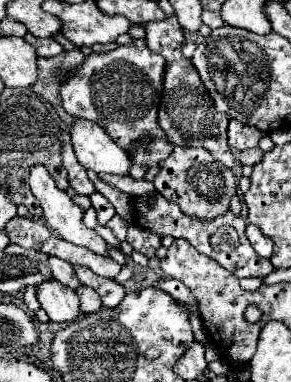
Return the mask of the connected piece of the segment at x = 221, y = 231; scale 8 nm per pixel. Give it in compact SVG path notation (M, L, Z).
M151 193L151 195L143 195L143 197L135 197L133 201L133 213L135 213L135 223L139 223L141 227L165 237L171 235L175 239L187 239L199 253L215 259L221 267L225 267L227 271L231 271L233 275L241 277L265 277L271 271L275 271L275 267L269 263L269 259L261 259L249 239L245 237L245 219L239 215L233 215L231 211L227 211L225 215L213 219L213 221L199 221L193 219L185 213L181 213L181 209L175 203L169 203L167 199L163 199L159 193Z

